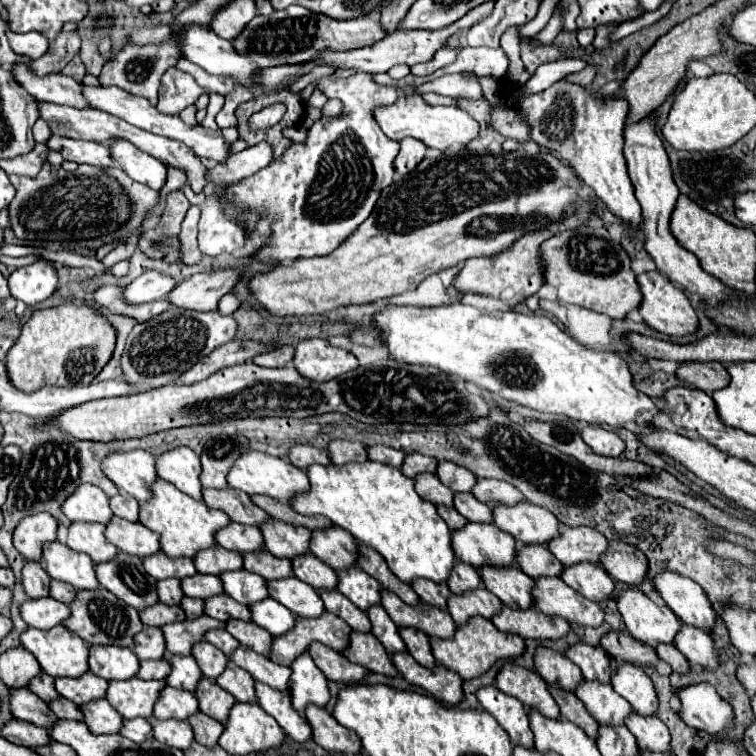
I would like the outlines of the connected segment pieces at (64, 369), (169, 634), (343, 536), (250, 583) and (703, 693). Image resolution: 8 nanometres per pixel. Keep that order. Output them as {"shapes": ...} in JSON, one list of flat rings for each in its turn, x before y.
{"shapes":[[[62,303,50,309,40,309,32,313,32,317,24,323,20,337,16,339,16,343,6,355,6,371,8,371,10,383,22,393,34,393,36,389,42,389,46,385,56,385,56,387,88,385,112,357,114,343,116,343,116,333,104,315,100,315,88,305,78,307,72,303]],[[202,615,202,619,186,619,182,623,164,625,162,633,166,639,166,649,172,655,192,655,192,645,200,643,204,635,212,629,224,629,226,623]],[[330,527,322,533,312,533,310,551,326,565,330,565,334,571,356,567,358,561,356,539,338,527]],[[240,569,240,571,226,571,220,575,222,583,224,583,224,591,244,603,244,605,254,605,258,601,264,601,268,595,268,589,266,589,266,581,256,575,256,573,250,573,246,569]],[[690,685,686,689,678,689,676,695,682,701,680,717,686,725,712,737,718,737,734,727,734,709,716,695,712,685]]]}

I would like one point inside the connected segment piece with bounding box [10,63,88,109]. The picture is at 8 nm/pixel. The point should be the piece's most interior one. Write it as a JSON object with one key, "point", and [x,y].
{"point":[58,88]}

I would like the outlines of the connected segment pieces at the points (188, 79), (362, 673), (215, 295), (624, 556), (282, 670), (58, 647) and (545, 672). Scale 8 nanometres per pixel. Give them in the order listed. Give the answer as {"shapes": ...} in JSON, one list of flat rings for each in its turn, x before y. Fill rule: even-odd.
{"shapes":[[[170,67,162,77,160,101,156,109,164,115,178,115,182,109,192,105,198,95,202,95,202,89,198,89,194,77]],[[320,643,310,645,308,653,330,681,354,685,354,683,362,683,370,675,370,671,366,671,362,665,350,663,342,653,336,653,334,649,324,647]],[[208,271,196,273,184,281,180,281,168,295,166,301,172,307,192,309,192,311,214,311,218,301,232,291,238,283,238,271]],[[620,541,610,543,606,557,602,557,602,565,612,579,622,581,630,587,640,585,648,575,648,559,644,557,644,553]],[[238,647,238,651,234,651,234,657,230,657,238,667,246,669,256,681,276,689,276,691,288,691,290,685,290,675,292,669,278,665,274,661,270,661,268,657,262,657,258,653,254,653,252,649,246,647]],[[64,625,52,627,50,631,28,629,20,641,38,659,42,671,52,677,82,677,90,671,88,643]],[[538,649,534,655,534,663,538,675,548,685,564,689,568,693,576,693,576,687,584,681,580,669,568,657,552,649]]]}

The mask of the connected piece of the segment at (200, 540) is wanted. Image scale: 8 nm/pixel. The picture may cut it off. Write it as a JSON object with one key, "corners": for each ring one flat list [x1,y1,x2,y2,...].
{"corners":[[158,479,154,483,154,497,148,503,140,505,140,523,160,535,162,551,176,557,196,557,198,551,216,545,216,531,230,525,230,517,222,511,214,511,204,505,204,501,194,501,186,493,178,491,168,481]]}

